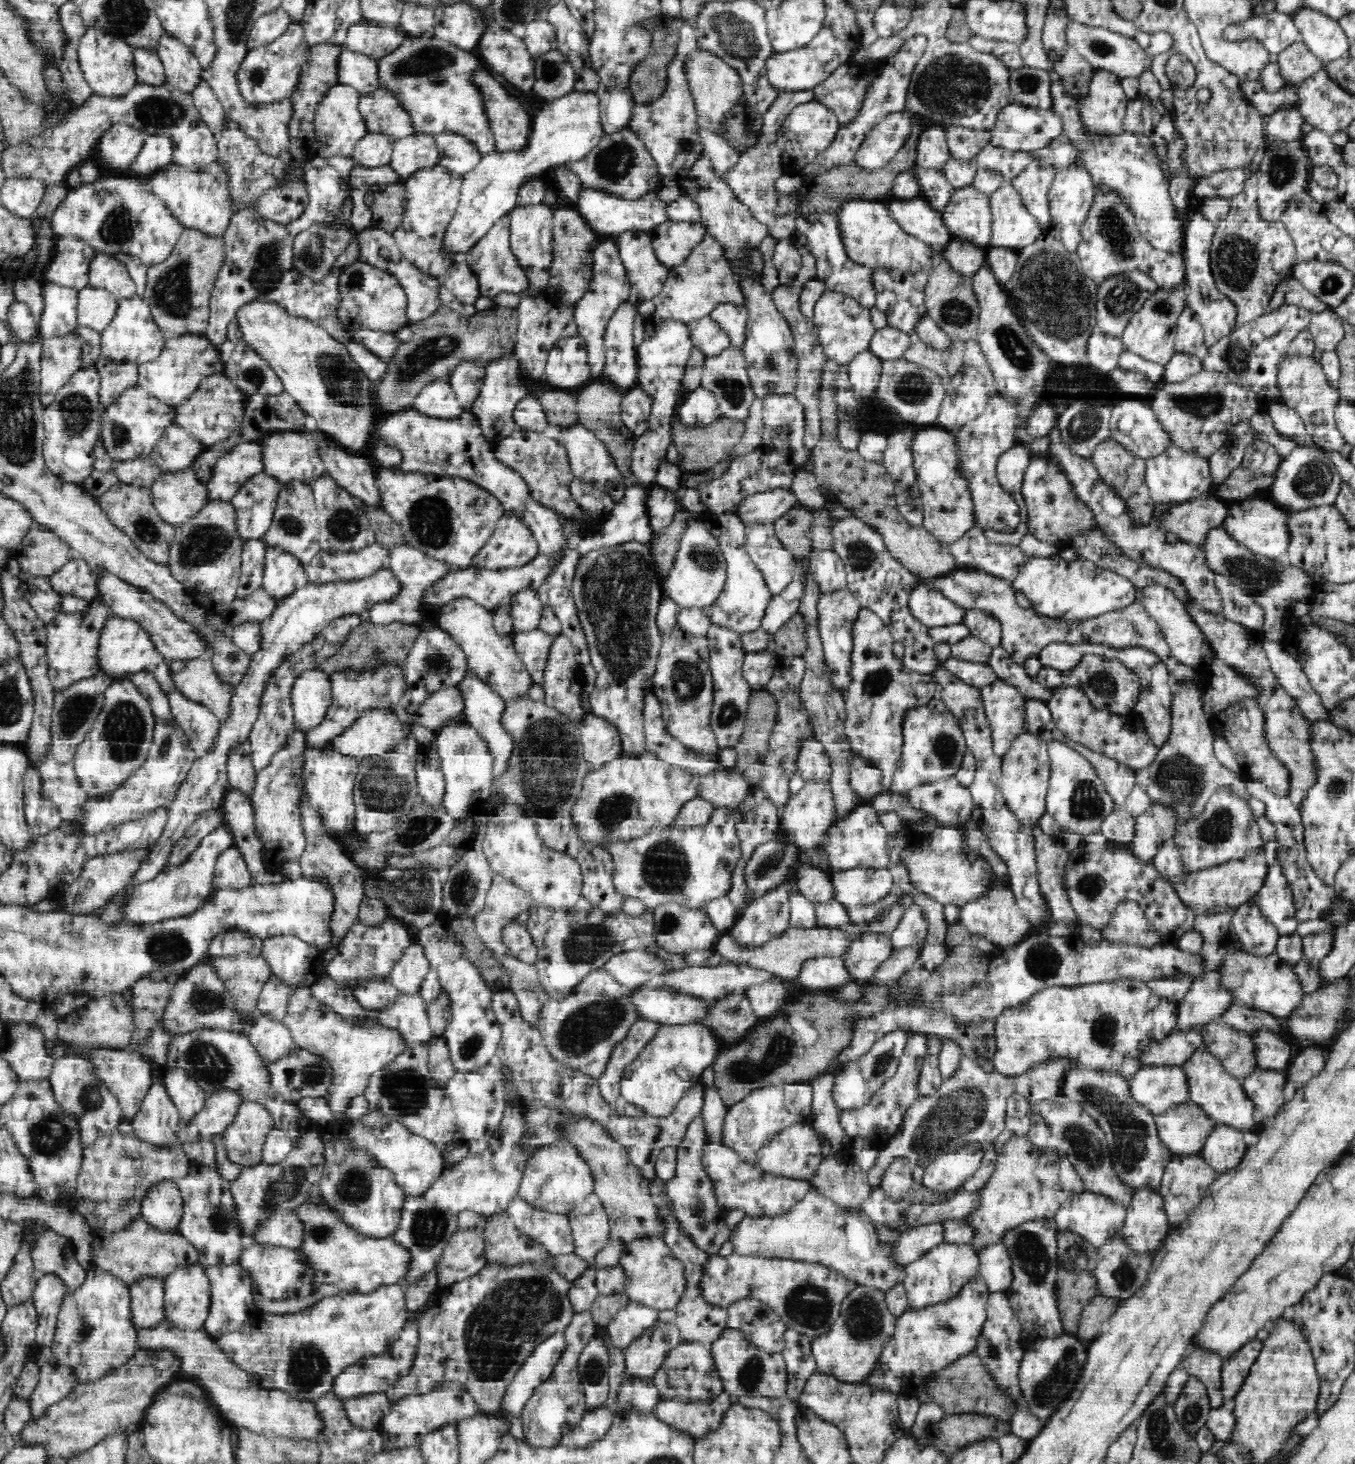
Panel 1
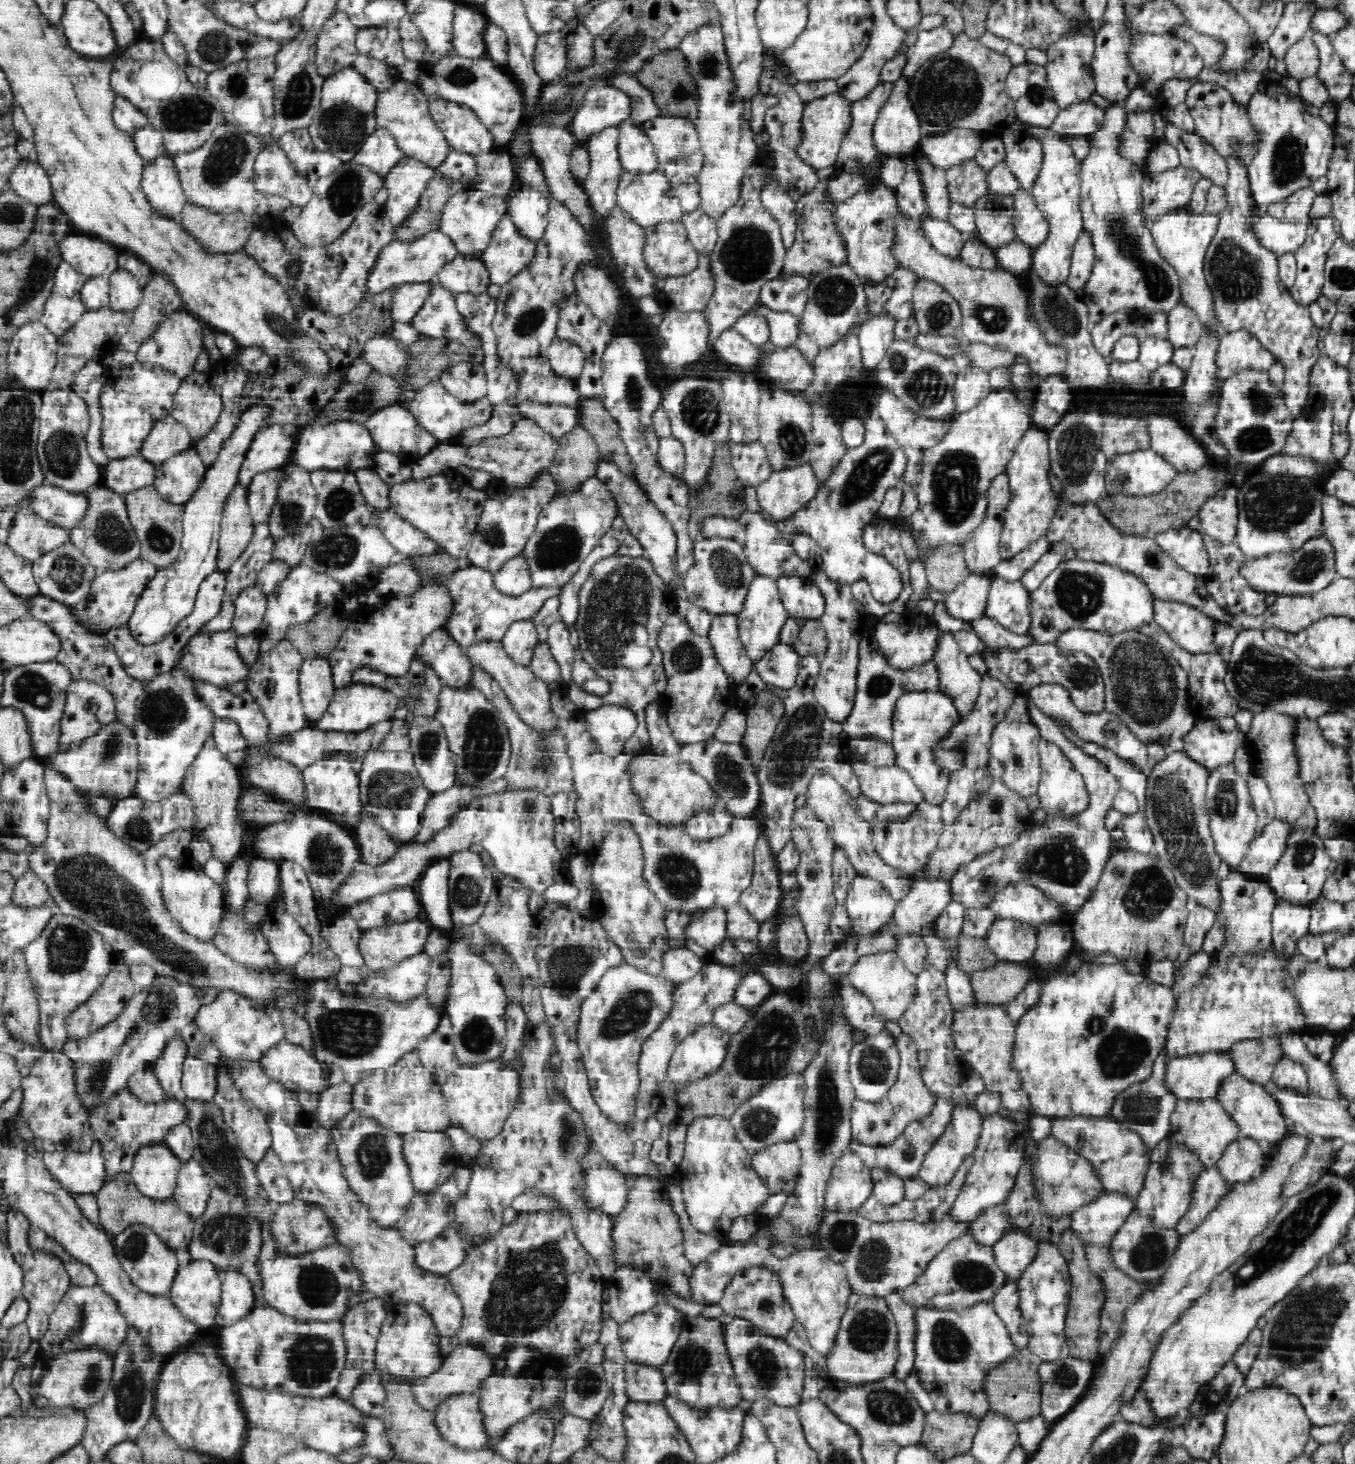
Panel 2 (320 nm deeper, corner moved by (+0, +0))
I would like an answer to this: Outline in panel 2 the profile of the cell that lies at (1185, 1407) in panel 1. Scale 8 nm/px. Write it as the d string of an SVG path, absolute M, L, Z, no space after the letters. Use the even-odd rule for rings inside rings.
M1233 1361L1227 1362L1198 1390L1194 1402L1186 1409L1192 1420L1212 1411L1226 1410L1243 1391L1245 1377Z

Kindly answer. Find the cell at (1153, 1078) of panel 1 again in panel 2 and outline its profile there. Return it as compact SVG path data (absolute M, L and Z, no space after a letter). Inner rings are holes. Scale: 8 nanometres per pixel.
M1224 1051L1222 1053L1205 1053L1188 1057L1167 1058L1164 1072L1164 1087L1176 1100L1198 1101L1216 1098L1217 1091L1224 1078L1235 1073L1232 1060Z

